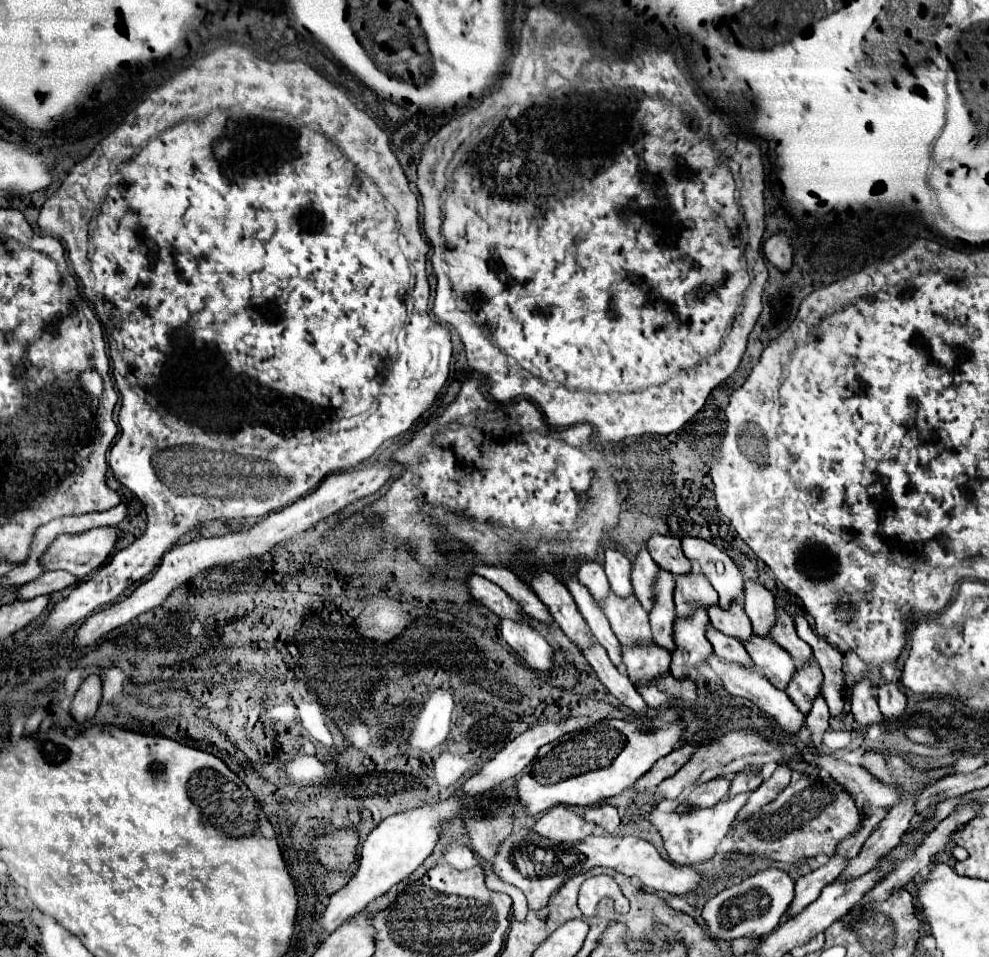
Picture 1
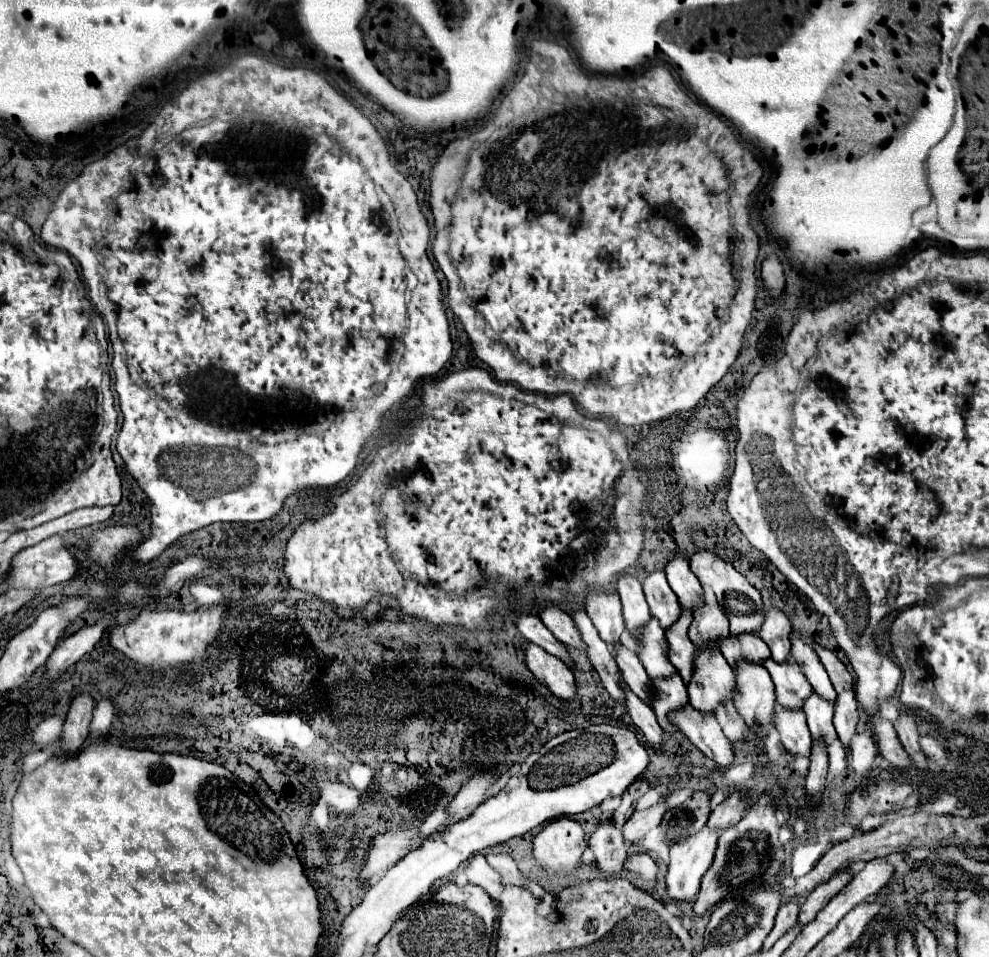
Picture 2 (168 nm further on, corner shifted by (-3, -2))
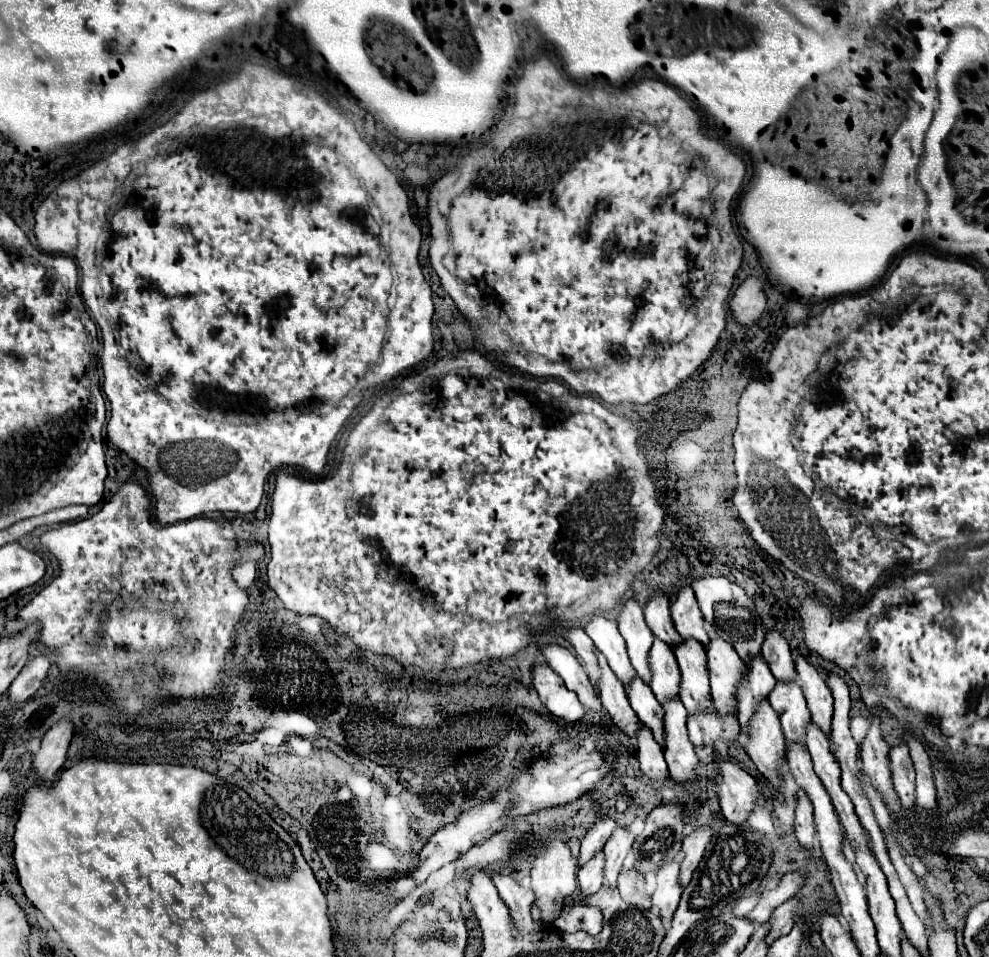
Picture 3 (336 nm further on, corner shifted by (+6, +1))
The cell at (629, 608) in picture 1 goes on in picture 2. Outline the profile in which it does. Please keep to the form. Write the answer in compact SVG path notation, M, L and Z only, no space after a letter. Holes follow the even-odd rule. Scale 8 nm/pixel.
M650 619L646 627L642 627L642 633L634 637L634 633L626 631L626 637L632 641L632 647L636 649L646 673L650 677L668 677L676 673L676 669L666 659L668 643L664 637L664 629L660 627L658 619Z

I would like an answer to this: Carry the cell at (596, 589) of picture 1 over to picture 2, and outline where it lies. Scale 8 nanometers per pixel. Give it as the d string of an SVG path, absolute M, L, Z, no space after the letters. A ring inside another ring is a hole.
M596 591L584 597L584 607L594 627L600 633L600 639L612 647L620 641L624 631L624 617L620 609L620 597L616 591Z

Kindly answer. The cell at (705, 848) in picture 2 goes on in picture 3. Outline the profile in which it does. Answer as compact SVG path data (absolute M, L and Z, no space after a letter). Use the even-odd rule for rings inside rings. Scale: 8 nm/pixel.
M677 856L673 862L659 868L657 890L651 896L651 904L653 904L651 908L657 912L657 916L661 918L665 928L671 926L673 912L677 910L679 898L683 892L679 886L679 860L681 860L681 856Z

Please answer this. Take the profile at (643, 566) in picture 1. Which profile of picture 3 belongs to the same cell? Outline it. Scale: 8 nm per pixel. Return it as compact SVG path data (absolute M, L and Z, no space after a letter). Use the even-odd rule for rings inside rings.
M665 594L651 596L651 600L645 606L645 622L651 628L651 632L661 638L669 646L677 646L683 642L683 638L673 628L671 616L669 616L669 598Z

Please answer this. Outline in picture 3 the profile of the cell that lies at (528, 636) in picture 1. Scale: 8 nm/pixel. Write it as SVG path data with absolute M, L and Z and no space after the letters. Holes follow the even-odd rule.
M549 666L533 668L533 686L539 692L541 702L547 706L547 710L553 716L563 718L565 722L571 722L571 724L583 720L585 708L581 706L577 694L567 690L565 682Z

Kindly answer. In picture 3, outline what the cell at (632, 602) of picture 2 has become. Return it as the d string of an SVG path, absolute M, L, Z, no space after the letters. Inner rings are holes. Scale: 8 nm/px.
M627 600L623 612L617 618L619 622L619 632L625 638L627 644L627 652L631 658L631 664L637 672L637 676L649 684L649 650L653 646L653 632L649 630L649 626L645 624L643 618L643 610L637 604L637 600Z

